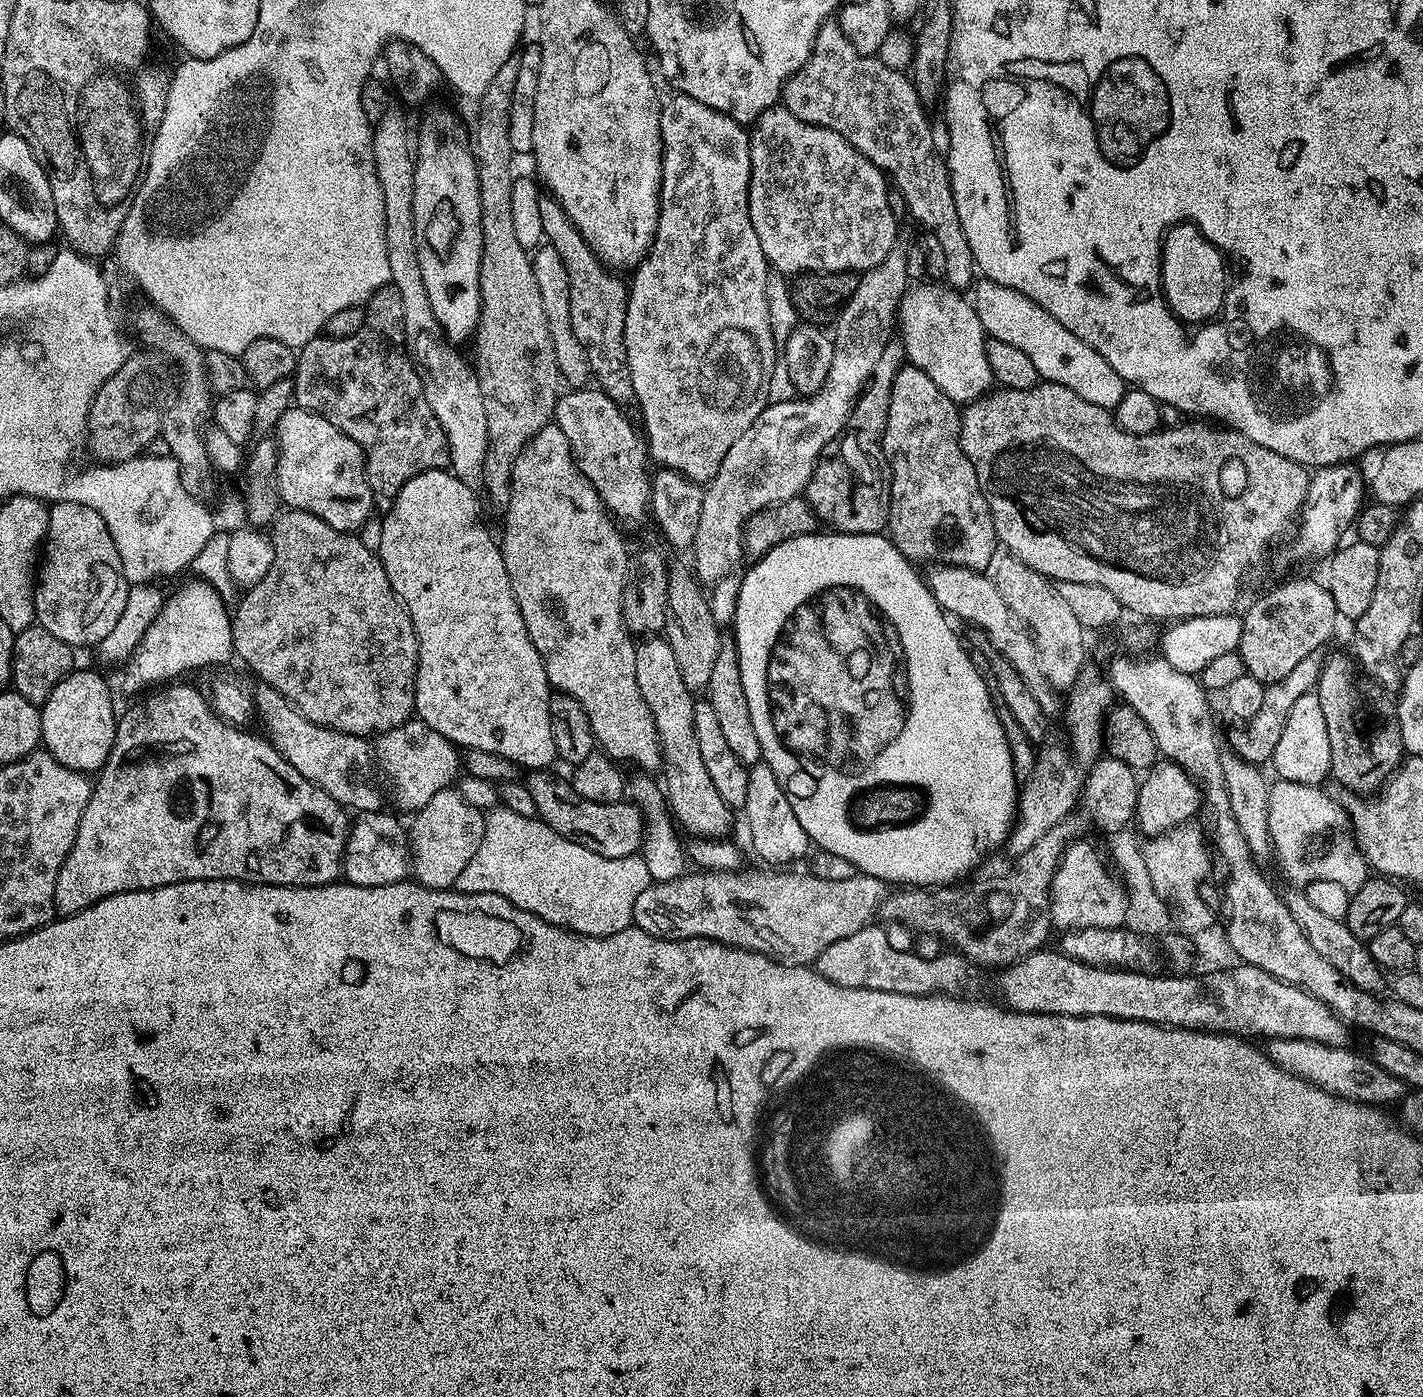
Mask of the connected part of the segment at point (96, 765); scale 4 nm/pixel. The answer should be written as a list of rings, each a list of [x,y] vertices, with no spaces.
[[[84,668],[69,672],[54,690],[50,698],[40,708],[43,747],[62,766],[85,774],[99,773],[108,760],[116,737],[118,712],[112,709],[112,692],[108,684],[96,672]]]

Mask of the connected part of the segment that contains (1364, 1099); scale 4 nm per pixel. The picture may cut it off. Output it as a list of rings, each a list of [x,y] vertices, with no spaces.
[[[1272,1038],[1267,1044],[1267,1054],[1274,1063],[1336,1096],[1356,1100],[1359,1104],[1389,1106],[1403,1100],[1406,1095],[1406,1085],[1402,1078],[1394,1078],[1390,1070],[1382,1070],[1382,1066],[1378,1066],[1367,1055],[1359,1056],[1351,1052],[1351,1047],[1332,1048],[1328,1044],[1302,1038]]]

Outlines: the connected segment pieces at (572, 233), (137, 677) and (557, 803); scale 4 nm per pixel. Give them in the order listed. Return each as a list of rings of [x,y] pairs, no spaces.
[[[551,194],[541,195],[538,211],[542,217],[544,240],[552,243],[554,251],[560,255],[564,263],[564,272],[568,275],[568,324],[572,327],[572,336],[584,347],[584,356],[588,359],[588,368],[596,375],[595,382],[601,392],[608,395],[614,403],[624,410],[636,404],[634,382],[630,378],[630,362],[626,358],[626,342],[624,341],[624,311],[628,305],[628,288],[619,280],[617,273],[592,253],[592,248],[582,238],[582,234],[570,222],[570,218],[562,210],[562,206]]]
[[[192,578],[173,596],[169,595],[135,652],[126,661],[123,669],[125,690],[143,693],[153,686],[183,677],[180,676],[183,672],[208,668],[211,664],[224,664],[228,659],[233,659],[232,616],[224,604],[225,599],[220,593],[199,578]]]
[[[532,770],[526,777],[530,798],[534,798],[536,813],[546,826],[562,834],[562,838],[570,838],[570,842],[578,842],[578,846],[586,846],[586,850],[602,854],[602,858],[626,858],[641,851],[644,843],[645,815],[635,804],[586,802],[586,798],[578,795],[567,779],[559,780],[558,777],[551,776],[552,774],[548,770]]]

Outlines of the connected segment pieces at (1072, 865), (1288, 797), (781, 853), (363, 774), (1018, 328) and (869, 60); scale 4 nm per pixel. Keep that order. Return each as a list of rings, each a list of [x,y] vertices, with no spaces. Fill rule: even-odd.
[[[1083,838],[1069,843],[1052,879],[1052,923],[1057,929],[1118,928],[1127,914],[1128,893],[1119,879],[1112,880],[1098,853]]]
[[[1277,779],[1275,783],[1271,785],[1268,793],[1268,829],[1270,830],[1275,855],[1282,862],[1296,862],[1298,860],[1300,852],[1306,846],[1306,836],[1322,832],[1326,826],[1334,826],[1338,820],[1349,820],[1348,818],[1342,818],[1342,814],[1338,814],[1338,810],[1346,810],[1345,805],[1339,799],[1331,800],[1323,792],[1325,790],[1323,787],[1281,779]]]
[[[763,762],[748,768],[746,782],[746,802],[742,809],[744,820],[748,823],[748,836],[752,839],[752,848],[765,860],[768,866],[792,866],[795,860],[809,855],[810,841],[806,830],[802,830],[802,822],[794,815],[794,810],[782,790],[778,786],[778,778],[774,778],[774,770]]]
[[[267,686],[257,689],[254,692],[254,704],[259,715],[260,712],[264,715],[264,724],[268,727],[267,739],[284,755],[286,762],[290,762],[290,766],[294,766],[294,770],[302,774],[302,778],[326,790],[330,798],[353,813],[378,812],[385,807],[379,786],[372,784],[374,752],[365,737],[351,736],[333,728],[318,726],[292,707],[286,697],[278,694],[278,690]]]
[[[983,278],[975,281],[970,299],[985,333],[993,340],[1022,350],[1022,354],[1034,362],[1034,370],[1038,370],[1041,381],[1066,386],[1066,390],[1074,390],[1078,398],[1086,398],[1086,402],[1094,402],[1094,406],[1115,409],[1126,390],[1118,370],[1114,370],[1114,366],[1110,366],[1110,362],[1106,362],[1098,350],[1086,346],[1082,338],[1070,334],[1070,330],[1066,330],[1058,318],[1042,310],[1038,302],[1026,298],[1026,294],[1018,294],[1018,290],[1010,290],[1010,286]]]
[[[829,18],[818,30],[812,57],[784,83],[782,104],[802,122],[810,122],[814,126],[834,130],[834,134],[842,134],[842,138],[846,138],[846,142],[850,142],[850,146],[854,146],[858,154],[862,154],[874,167],[880,169],[905,199],[911,219],[916,219],[923,231],[938,238],[939,245],[946,254],[944,280],[947,287],[953,290],[968,290],[973,287],[978,269],[972,257],[970,242],[966,242],[966,234],[962,234],[962,222],[958,222],[948,165],[941,153],[940,156],[936,153],[936,140],[932,137],[932,128],[924,114],[925,105],[921,104],[920,95],[914,90],[911,79],[901,69],[886,66],[879,55],[858,54],[858,50],[850,46],[846,34],[842,34],[839,23]]]

